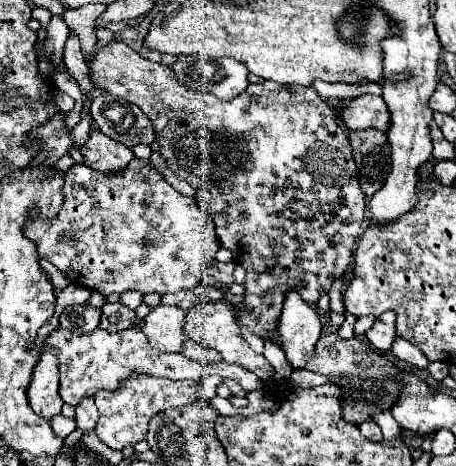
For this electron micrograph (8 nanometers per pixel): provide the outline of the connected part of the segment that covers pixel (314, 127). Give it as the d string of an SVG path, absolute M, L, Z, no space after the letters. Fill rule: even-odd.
M111 41L107 47L103 47L101 43L97 43L97 45L99 45L99 51L95 53L95 57L89 65L89 71L93 73L91 81L95 83L97 89L109 91L111 95L123 97L129 103L141 107L141 111L153 121L153 129L155 129L155 135L157 135L155 139L161 147L159 151L161 151L165 163L169 165L169 169L179 179L187 181L197 191L195 201L197 201L197 205L201 207L203 213L209 213L213 217L213 221L217 225L217 239L219 239L221 247L229 249L233 253L235 263L243 265L245 271L247 271L247 277L245 277L245 283L243 283L243 287L245 287L243 309L239 309L239 313L237 313L241 327L245 327L253 335L269 341L271 333L277 329L279 311L283 309L283 299L287 297L287 291L291 291L291 287L295 287L299 291L299 295L303 295L303 301L317 305L321 295L329 293L333 281L337 277L341 277L347 271L347 267L353 263L353 245L357 243L357 237L361 235L361 221L363 221L363 213L365 213L365 195L359 187L359 177L357 177L357 167L355 167L353 155L351 155L349 137L343 131L343 127L339 125L335 109L329 103L325 103L313 87L291 87L291 85L279 85L275 81L249 83L249 87L239 97L235 97L233 101L221 101L215 95L199 95L197 91L191 91L191 89L179 85L177 79L173 77L171 67L147 61L145 57L141 57L139 53L135 53L133 49L129 49L121 41ZM215 133L225 133L227 141L215 141Z

